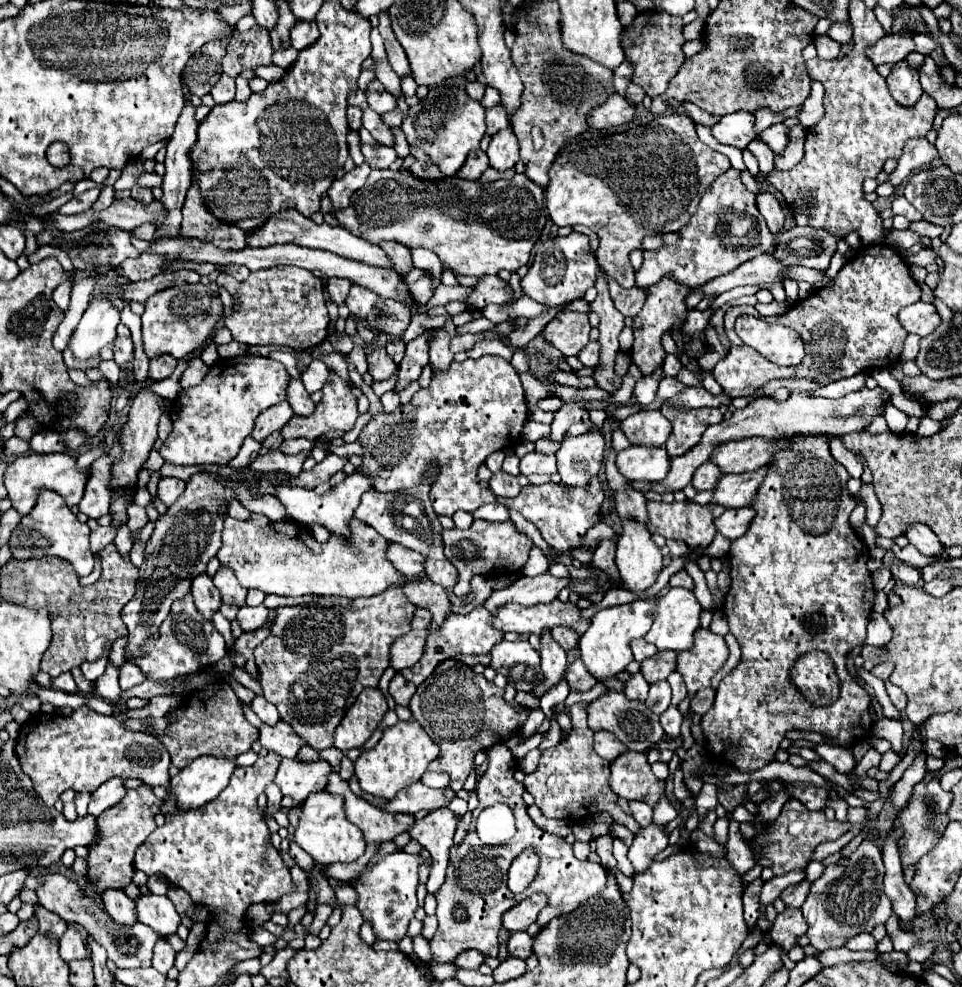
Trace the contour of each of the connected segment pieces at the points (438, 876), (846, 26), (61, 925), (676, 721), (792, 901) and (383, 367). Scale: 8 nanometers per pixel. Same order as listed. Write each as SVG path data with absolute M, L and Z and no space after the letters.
M443 807L427 813L423 819L415 821L407 831L433 857L431 875L427 881L427 893L435 893L443 885L445 869L449 863L449 847L453 845L457 823L459 823L459 817L451 809Z
M847 21L847 23L831 25L831 27L829 27L829 31L827 31L827 35L829 35L831 39L837 39L841 45L847 45L847 43L851 43L851 37L853 37L851 23Z
M41 903L35 905L35 915L37 915L37 921L39 921L39 931L51 931L57 937L61 937L65 933L67 923L61 921L61 917L55 915L53 911L45 909Z
M669 705L667 711L661 715L661 725L667 733L667 737L677 737L681 731L681 723L683 723L683 715L679 713L679 709L675 705Z
M801 881L799 885L787 887L787 889L781 893L781 899L783 899L785 907L789 907L789 909L799 909L801 903L805 901L805 895L809 893L809 887L811 887L811 883L807 883L807 881Z
M383 347L381 349L373 349L367 355L367 363L369 363L369 373L371 373L373 381L385 381L385 379L389 379L397 371L397 365L385 353Z

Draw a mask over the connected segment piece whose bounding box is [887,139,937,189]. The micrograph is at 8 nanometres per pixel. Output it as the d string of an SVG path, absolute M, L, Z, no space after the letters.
M911 139L905 145L903 155L899 157L897 169L889 175L887 183L891 183L897 189L905 179L909 179L921 167L927 167L935 157L937 157L937 149L927 139Z

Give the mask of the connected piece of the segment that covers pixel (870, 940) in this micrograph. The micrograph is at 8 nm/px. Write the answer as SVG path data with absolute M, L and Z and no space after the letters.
M865 933L865 935L857 935L857 937L849 939L849 943L845 943L845 947L851 951L875 951L877 941L871 933Z

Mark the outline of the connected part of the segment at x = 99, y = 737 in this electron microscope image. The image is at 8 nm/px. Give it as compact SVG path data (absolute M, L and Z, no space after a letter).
M87 707L73 711L69 717L35 715L25 723L23 735L25 741L19 763L47 807L53 807L57 795L67 789L93 793L107 779L129 779L133 773L139 773L139 779L147 785L165 785L169 789L167 769L171 761L165 745L147 733L125 729L117 717L107 717Z

